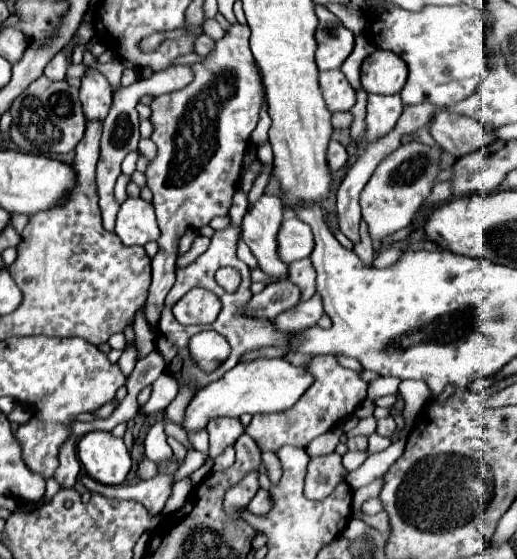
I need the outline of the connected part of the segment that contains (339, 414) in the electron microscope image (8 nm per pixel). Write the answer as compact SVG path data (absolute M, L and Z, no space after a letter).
M321 355L313 357L305 369L313 375L313 385L303 393L303 397L287 411L281 413L269 413L269 415L255 415L245 429L253 441L259 445L261 451L275 453L283 445L293 447L307 447L315 437L327 433L329 429L343 423L343 419L365 401L367 397L367 383L361 379L359 371L345 369L337 363L335 355Z

